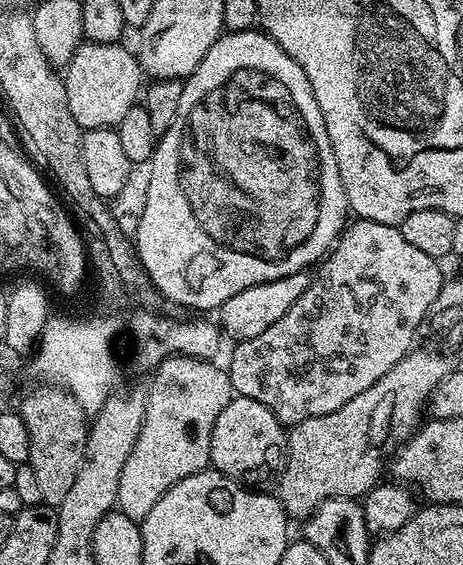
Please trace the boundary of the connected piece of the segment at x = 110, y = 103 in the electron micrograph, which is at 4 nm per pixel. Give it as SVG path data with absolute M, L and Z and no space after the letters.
M122 42L118 43L80 43L79 48L73 53L70 62L65 65L62 72L63 84L65 85L65 97L69 97L69 111L82 129L92 127L116 128L119 126L121 117L129 113L129 109L136 106L141 92L145 87L145 72L139 66L136 52L123 47Z

